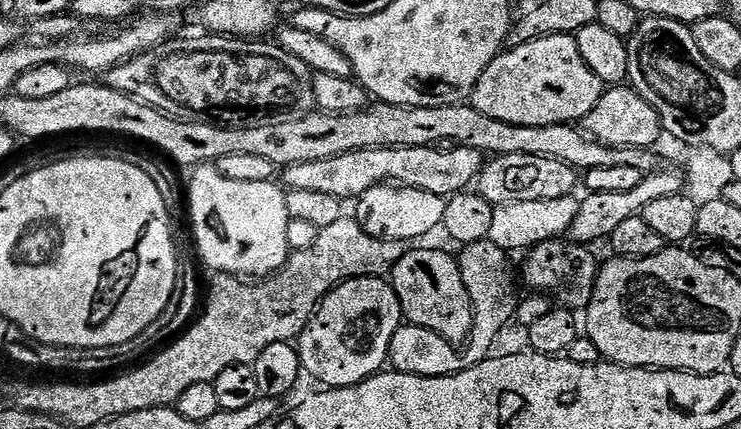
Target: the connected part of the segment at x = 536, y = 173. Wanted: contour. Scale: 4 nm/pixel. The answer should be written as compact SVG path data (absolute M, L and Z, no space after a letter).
M510 154L489 159L474 188L485 204L509 204L510 202L534 202L542 198L562 198L573 195L578 188L577 169L550 158L534 158L526 154Z

